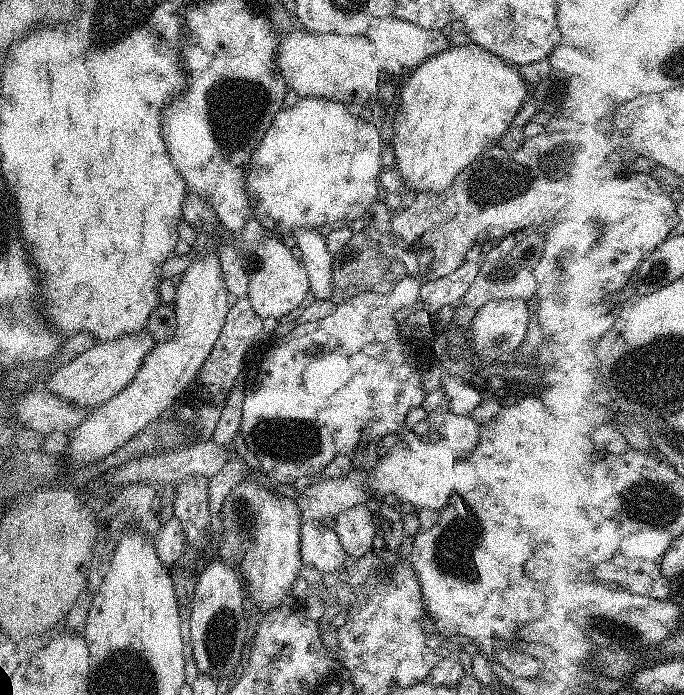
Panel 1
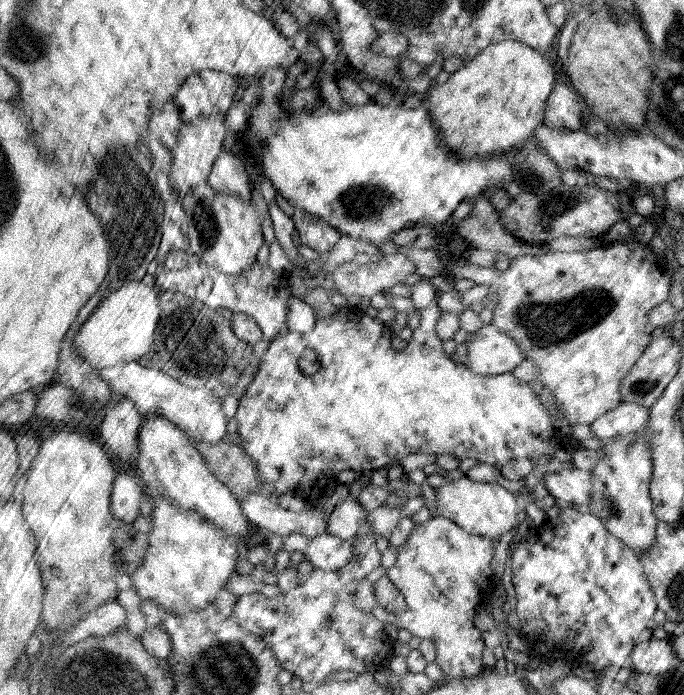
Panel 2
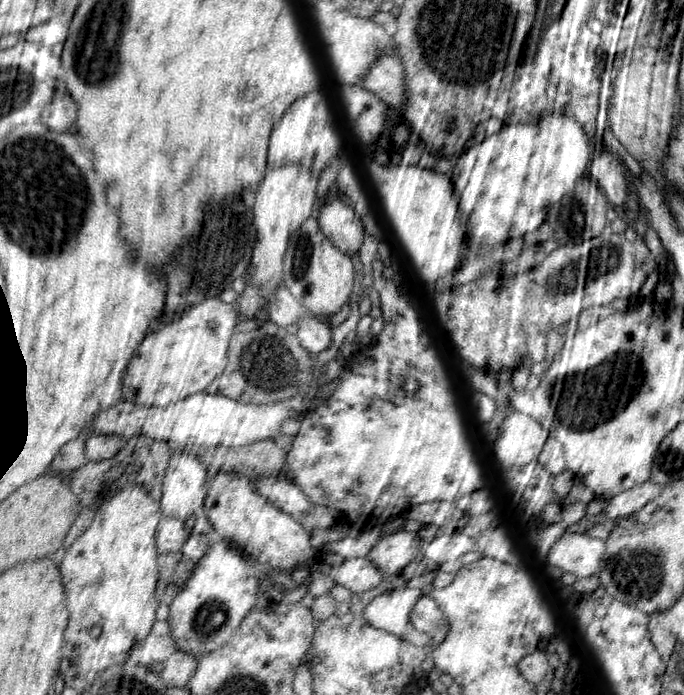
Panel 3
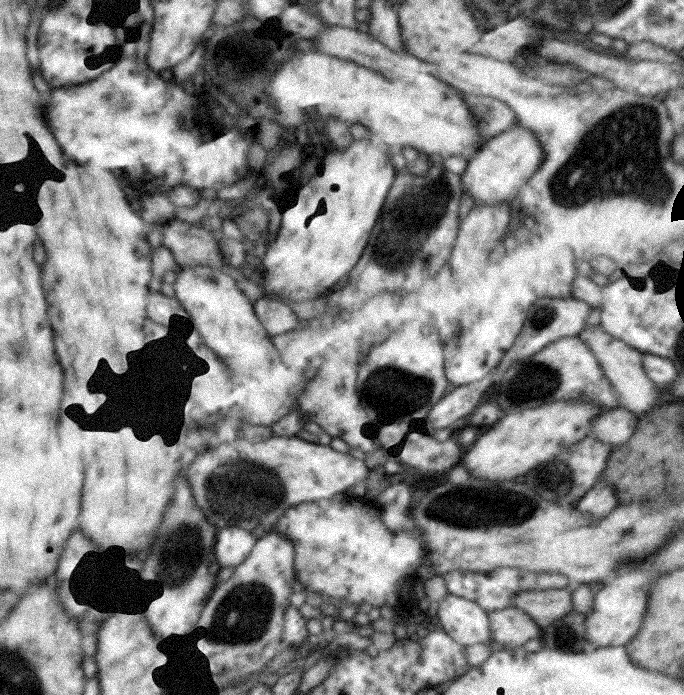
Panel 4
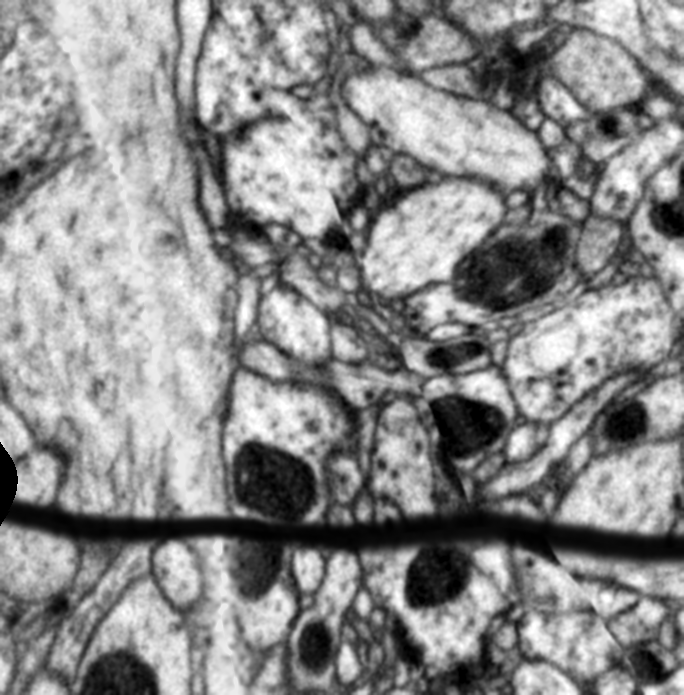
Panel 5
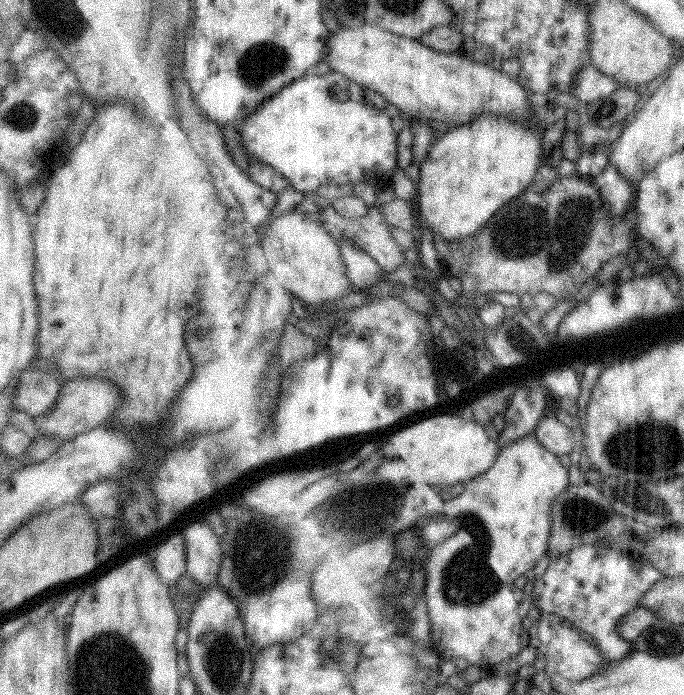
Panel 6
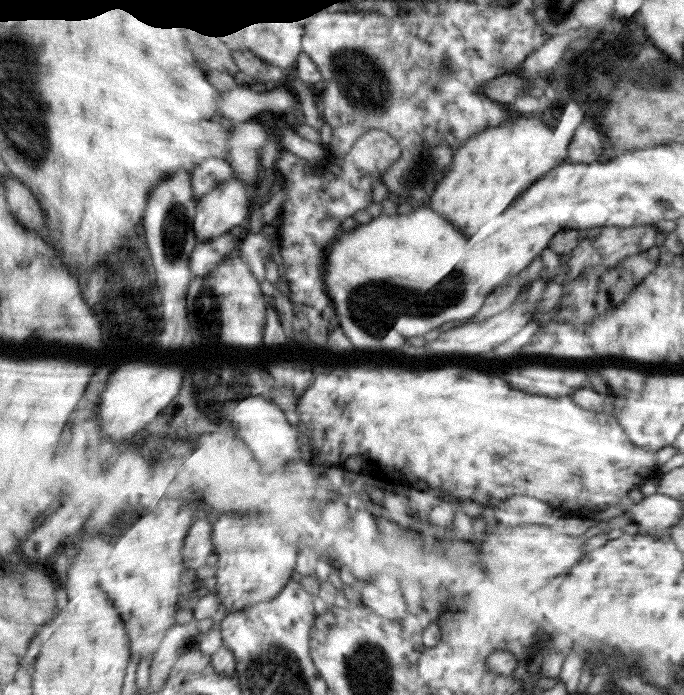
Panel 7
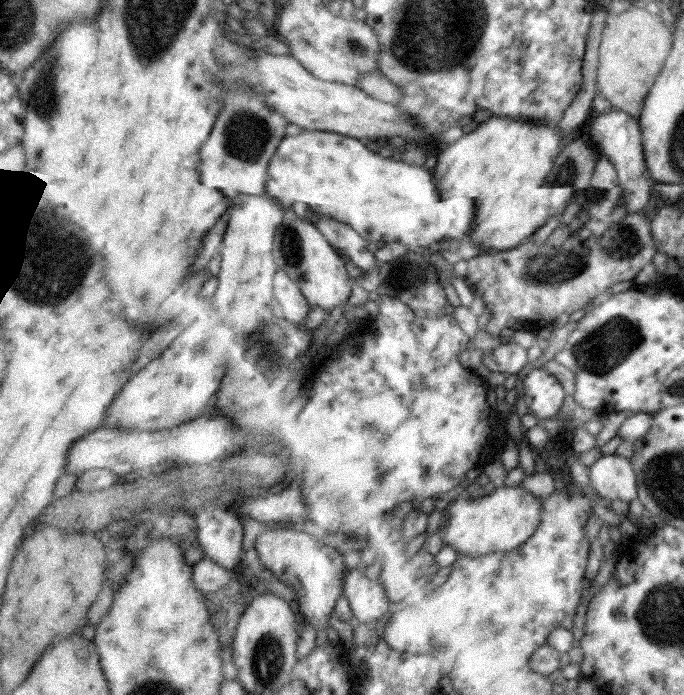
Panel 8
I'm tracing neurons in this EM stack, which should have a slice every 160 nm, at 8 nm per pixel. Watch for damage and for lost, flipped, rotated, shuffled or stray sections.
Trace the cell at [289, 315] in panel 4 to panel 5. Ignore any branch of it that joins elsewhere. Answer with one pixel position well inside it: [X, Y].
[349, 347]

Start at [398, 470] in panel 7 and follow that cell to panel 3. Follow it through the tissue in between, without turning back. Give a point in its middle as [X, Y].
[384, 453]

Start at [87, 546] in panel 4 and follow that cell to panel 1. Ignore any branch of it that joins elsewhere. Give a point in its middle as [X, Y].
[172, 541]

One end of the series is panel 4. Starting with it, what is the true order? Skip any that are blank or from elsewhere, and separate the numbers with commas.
4, 5, 6, 1, 8, 3, 2, 7

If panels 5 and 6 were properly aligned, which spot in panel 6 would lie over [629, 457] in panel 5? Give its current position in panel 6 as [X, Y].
[624, 387]

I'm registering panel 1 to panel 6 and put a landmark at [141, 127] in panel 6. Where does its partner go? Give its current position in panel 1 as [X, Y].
[62, 105]

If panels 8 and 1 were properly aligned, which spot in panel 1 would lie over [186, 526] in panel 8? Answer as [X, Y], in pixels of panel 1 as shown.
[157, 476]

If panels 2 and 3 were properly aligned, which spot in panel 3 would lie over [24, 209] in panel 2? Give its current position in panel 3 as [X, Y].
[83, 224]

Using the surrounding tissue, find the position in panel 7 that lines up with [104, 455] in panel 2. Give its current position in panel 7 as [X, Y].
[173, 517]

